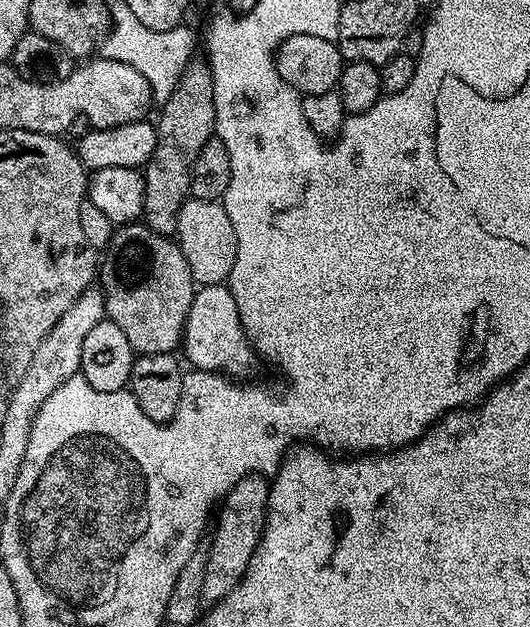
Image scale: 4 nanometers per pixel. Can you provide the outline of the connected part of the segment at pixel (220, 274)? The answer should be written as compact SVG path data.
M189 198L178 214L174 236L197 285L223 284L227 281L230 270L234 270L236 235L223 203Z

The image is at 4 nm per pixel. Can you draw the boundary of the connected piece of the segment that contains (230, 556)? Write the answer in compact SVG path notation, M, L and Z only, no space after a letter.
M249 474L230 489L222 501L220 525L216 528L212 540L208 544L209 554L206 562L206 578L203 599L208 602L221 600L228 596L234 586L246 574L252 564L256 547L260 544L260 536L264 533L264 521L268 519L268 490L270 484L259 474Z

